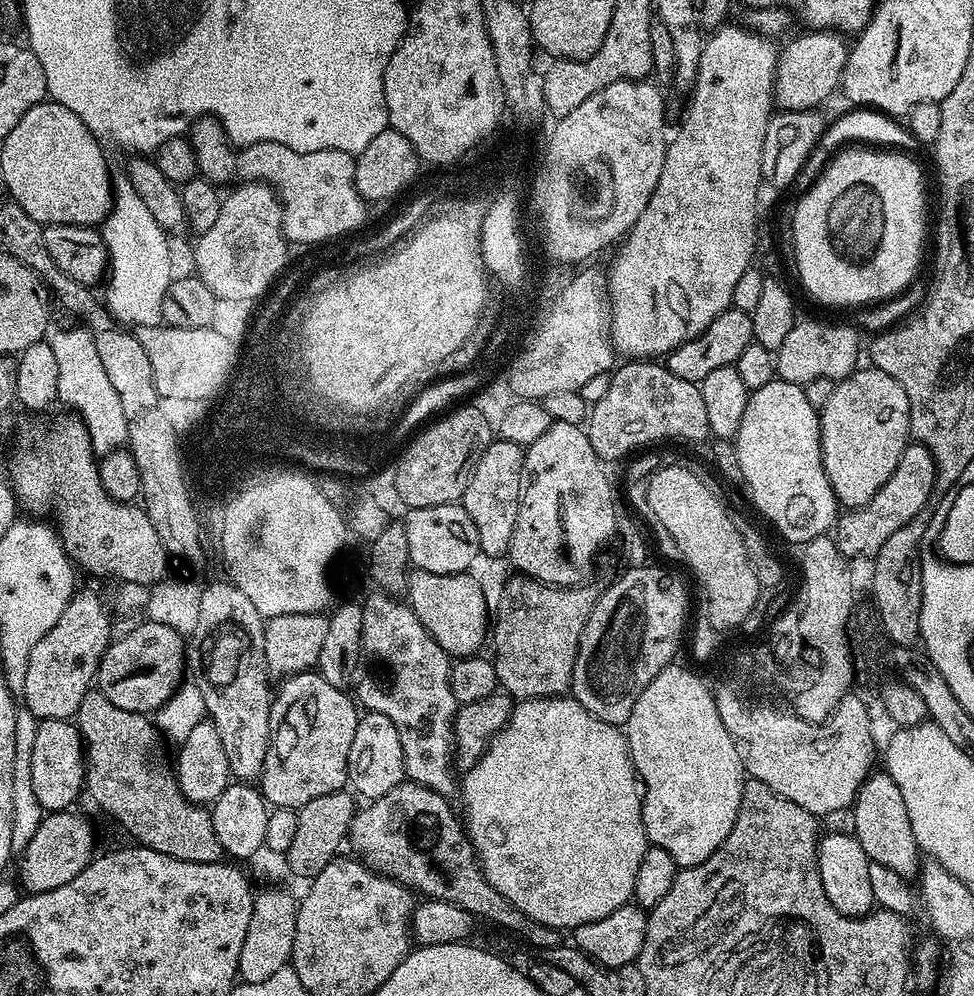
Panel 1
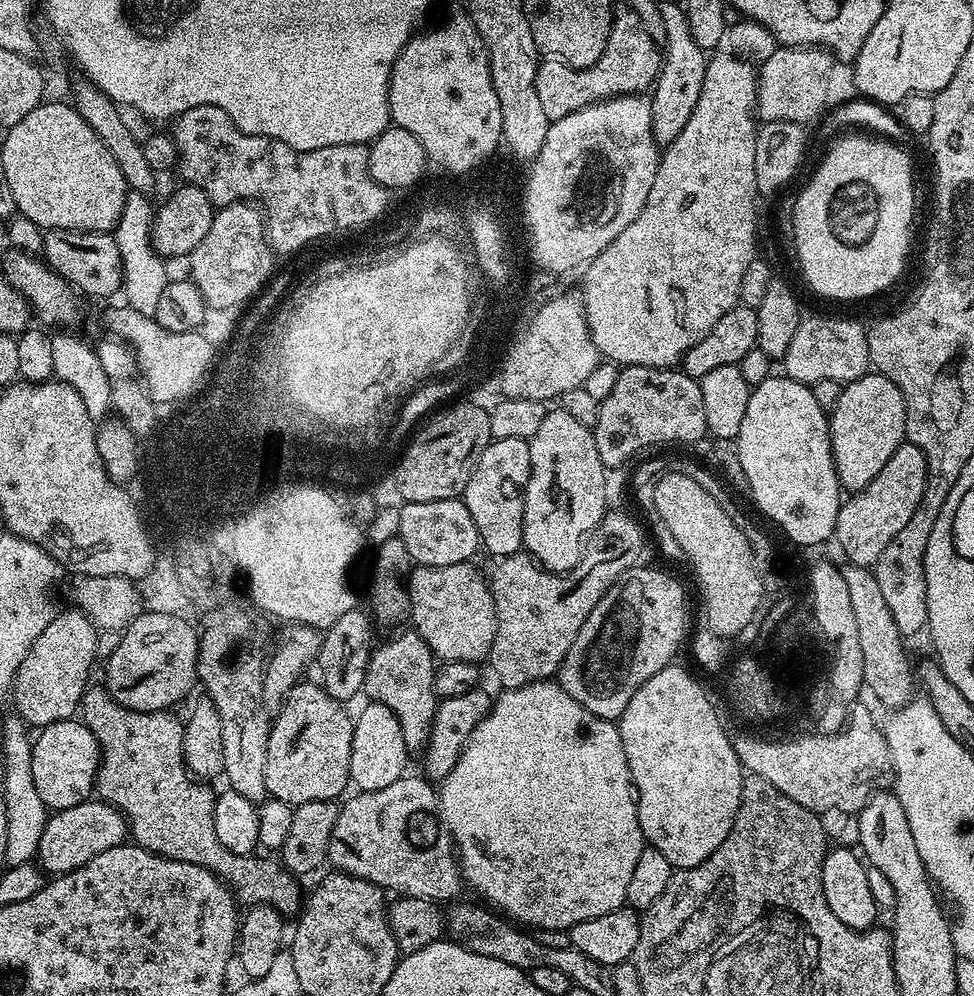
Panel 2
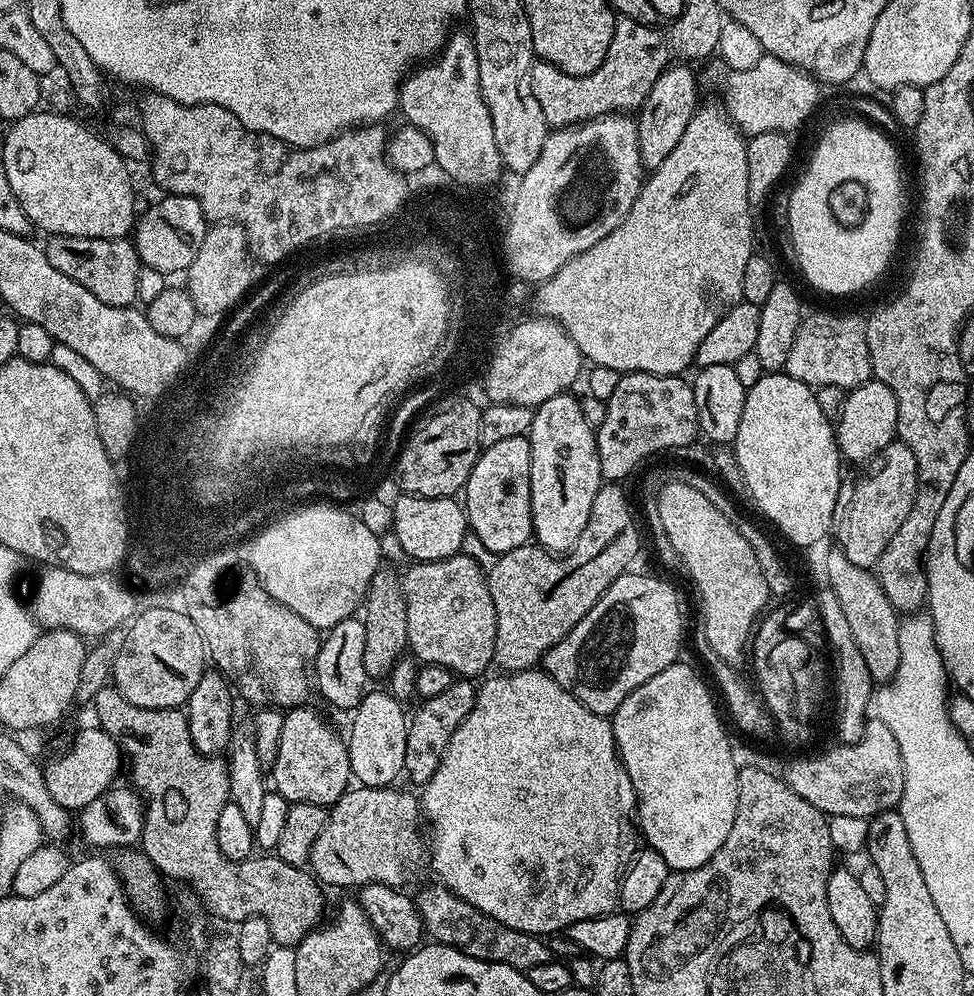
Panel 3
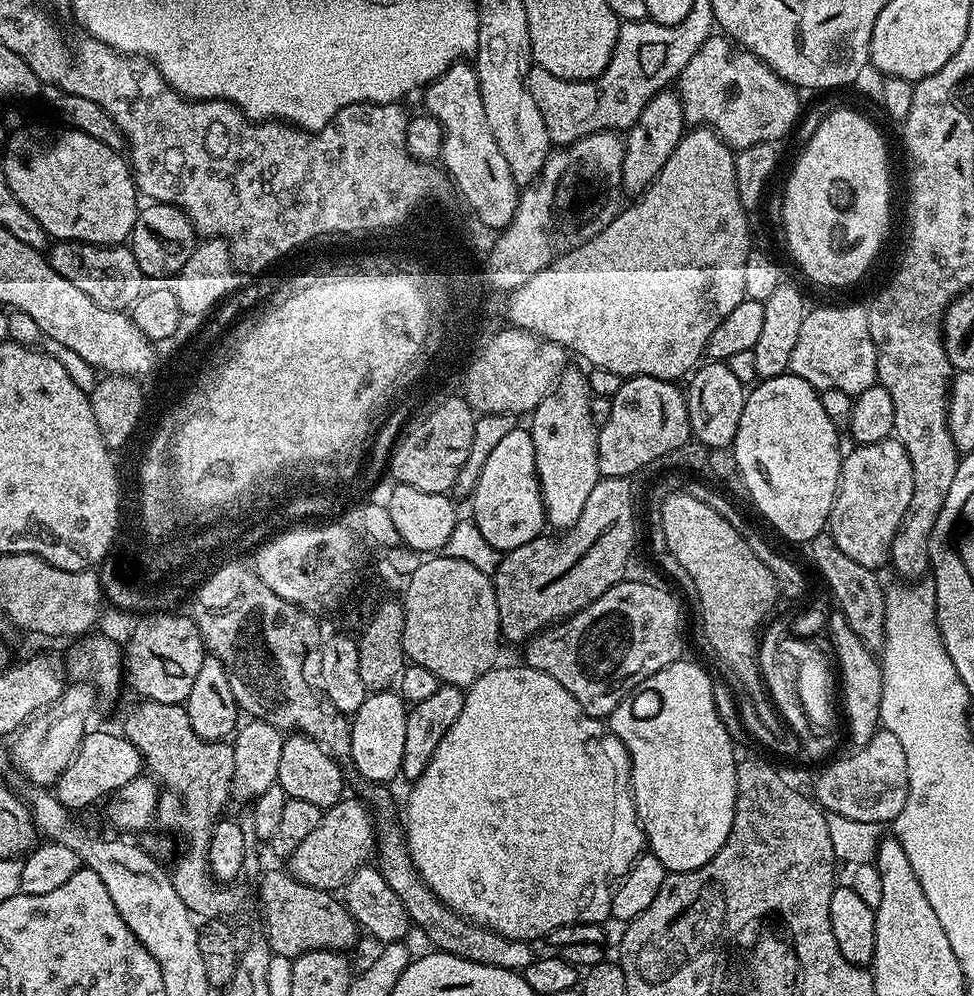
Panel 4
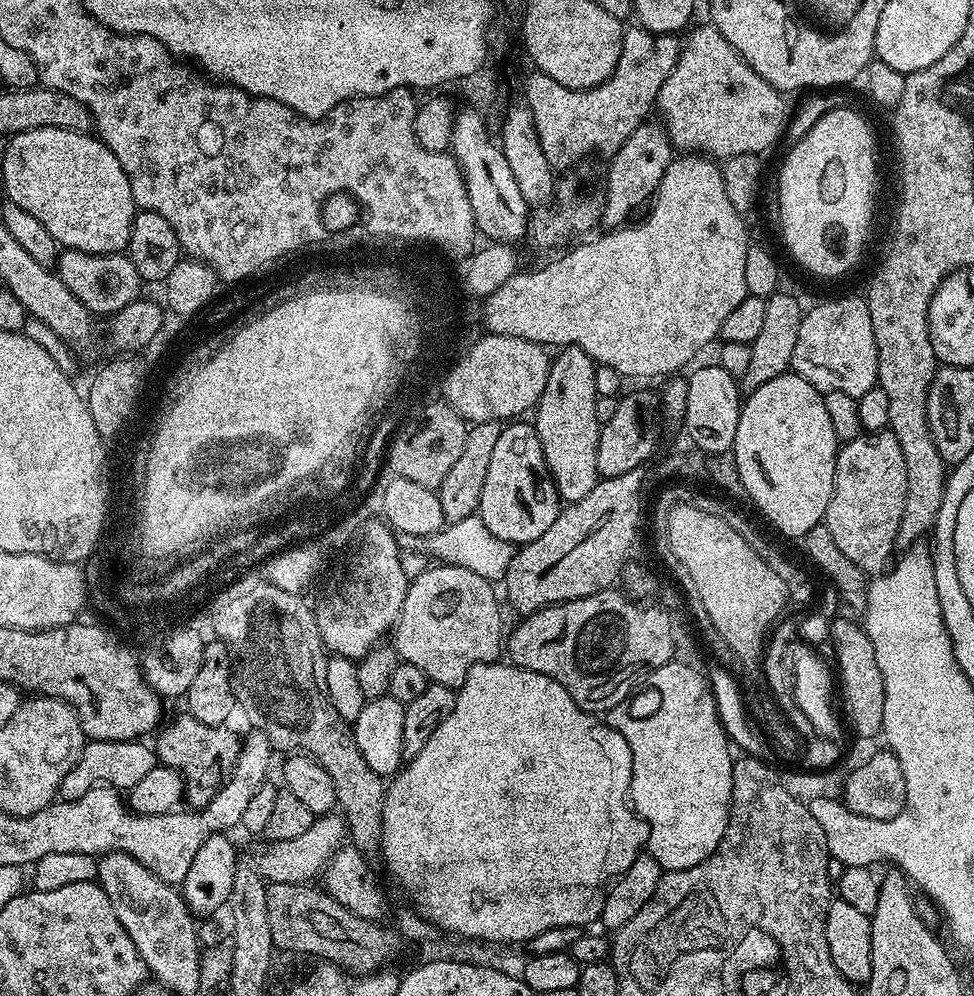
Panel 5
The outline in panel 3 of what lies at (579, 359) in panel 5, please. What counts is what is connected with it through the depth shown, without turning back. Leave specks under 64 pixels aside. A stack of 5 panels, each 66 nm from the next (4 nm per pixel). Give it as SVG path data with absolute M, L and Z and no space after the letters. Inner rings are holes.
M571 391L554 394L546 402L537 404L532 414L532 425L526 433L530 442L530 502L532 503L532 530L535 543L553 554L564 554L576 547L582 530L590 518L594 498L602 483L600 463L596 453L596 429L582 418L582 406Z

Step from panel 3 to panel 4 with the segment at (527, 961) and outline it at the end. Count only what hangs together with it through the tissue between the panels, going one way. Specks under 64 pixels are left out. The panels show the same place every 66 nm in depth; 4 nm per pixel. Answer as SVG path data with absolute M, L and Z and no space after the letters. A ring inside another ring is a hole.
M369 783L363 799L374 817L376 829L376 846L374 849L374 867L380 871L382 878L390 885L390 890L402 898L402 906L406 906L406 914L413 925L416 924L428 935L433 949L449 952L467 960L473 960L486 966L498 966L511 972L523 973L526 966L534 958L533 945L526 940L506 938L484 924L476 924L465 916L459 916L446 902L442 902L425 884L416 867L412 864L412 856L408 853L408 843L404 837L401 825L398 823L398 804L392 801L389 790L383 784Z

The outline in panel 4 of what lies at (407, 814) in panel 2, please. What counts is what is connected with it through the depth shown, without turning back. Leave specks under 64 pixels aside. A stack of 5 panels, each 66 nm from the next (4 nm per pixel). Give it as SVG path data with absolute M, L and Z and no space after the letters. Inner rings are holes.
M342 798L333 808L321 811L318 827L286 858L286 868L293 880L335 893L343 889L355 872L373 859L376 846L374 817L359 799Z

